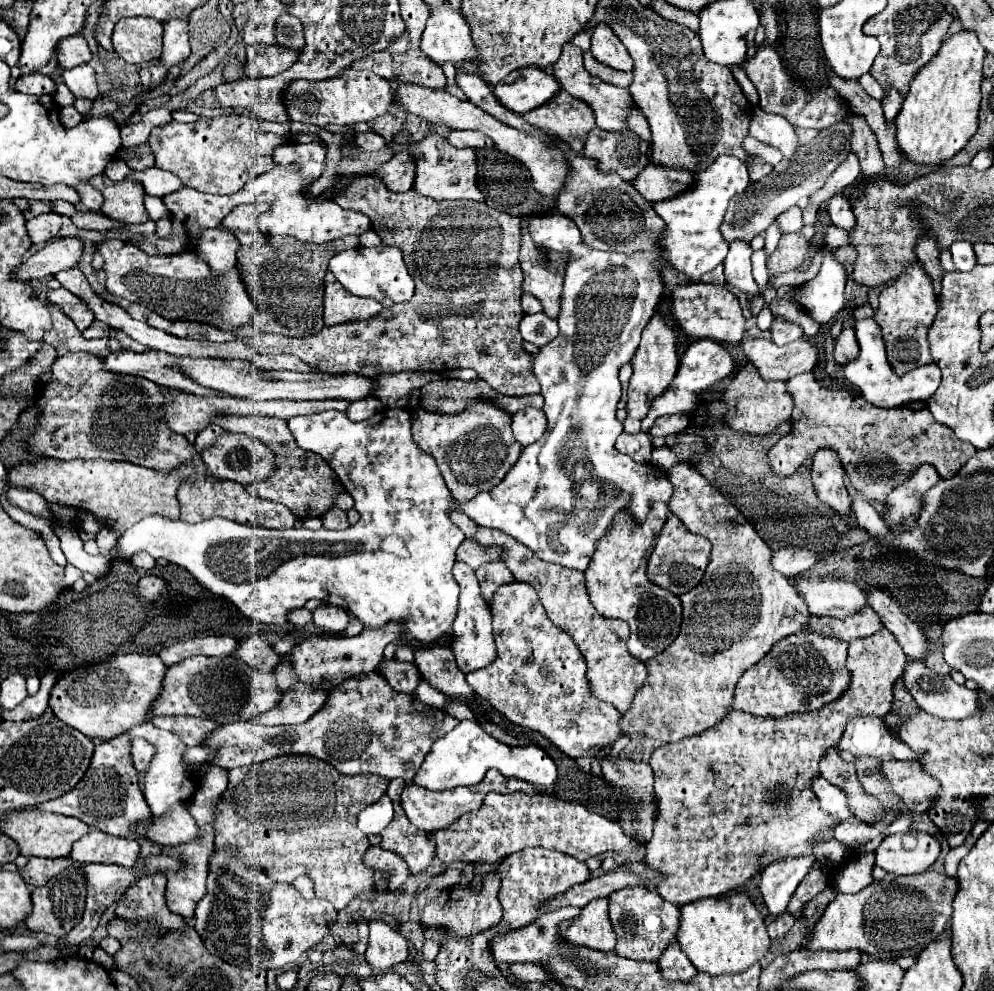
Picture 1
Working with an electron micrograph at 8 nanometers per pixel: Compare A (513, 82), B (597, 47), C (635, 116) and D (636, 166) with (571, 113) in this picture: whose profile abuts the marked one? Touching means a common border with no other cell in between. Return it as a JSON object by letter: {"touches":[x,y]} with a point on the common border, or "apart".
{"A":{"touches":[542,103]},"B":"apart","C":"apart","D":{"touches":[586,138]}}

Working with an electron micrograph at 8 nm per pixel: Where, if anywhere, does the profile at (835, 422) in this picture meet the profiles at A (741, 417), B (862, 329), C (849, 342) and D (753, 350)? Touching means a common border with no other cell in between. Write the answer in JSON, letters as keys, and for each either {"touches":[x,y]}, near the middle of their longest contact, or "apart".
{"A":{"touches":[791,398]},"B":{"touches":[876,405]},"C":"apart","D":{"touches":[798,374]}}

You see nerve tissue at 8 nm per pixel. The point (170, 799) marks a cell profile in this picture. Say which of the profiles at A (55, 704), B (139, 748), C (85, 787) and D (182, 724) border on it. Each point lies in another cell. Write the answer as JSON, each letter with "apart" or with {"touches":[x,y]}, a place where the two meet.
{"A":{"touches":[138,725]},"B":{"touches":[153,748]},"C":{"touches":[144,798]},"D":{"touches":[170,731]}}

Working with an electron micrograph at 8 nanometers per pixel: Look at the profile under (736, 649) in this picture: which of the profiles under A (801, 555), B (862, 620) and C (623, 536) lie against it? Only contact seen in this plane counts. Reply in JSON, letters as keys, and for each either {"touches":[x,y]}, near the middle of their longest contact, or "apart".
{"A":{"touches":[776,570]},"B":{"touches":[807,622]},"C":{"touches":[678,632]}}

